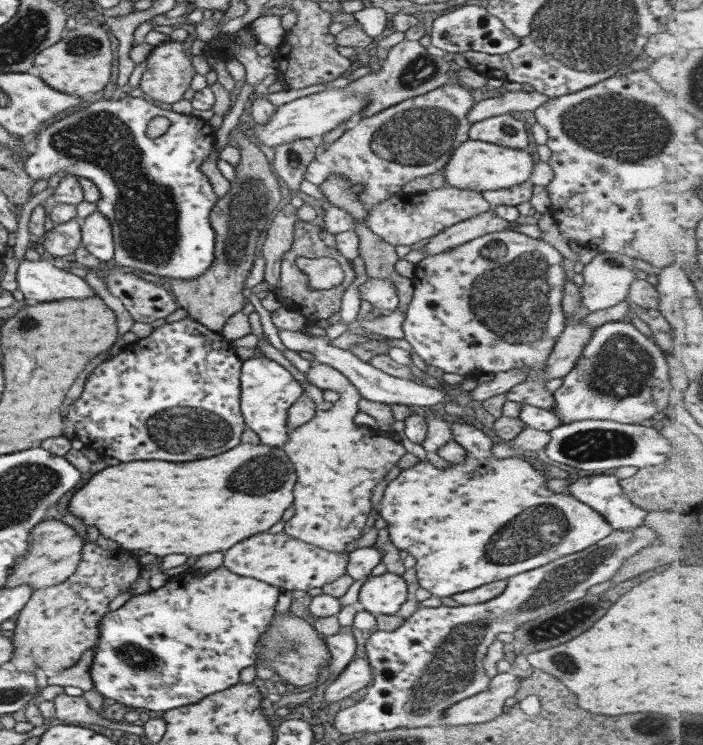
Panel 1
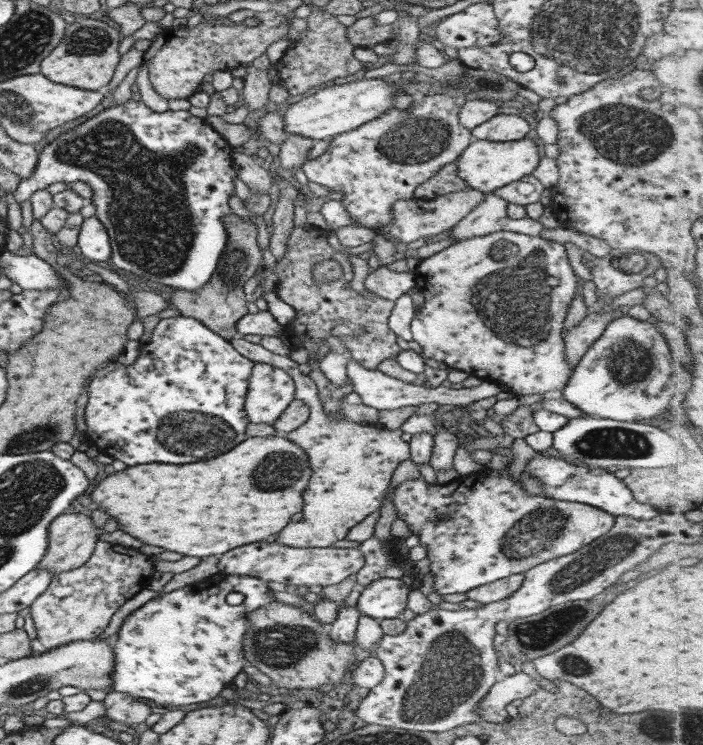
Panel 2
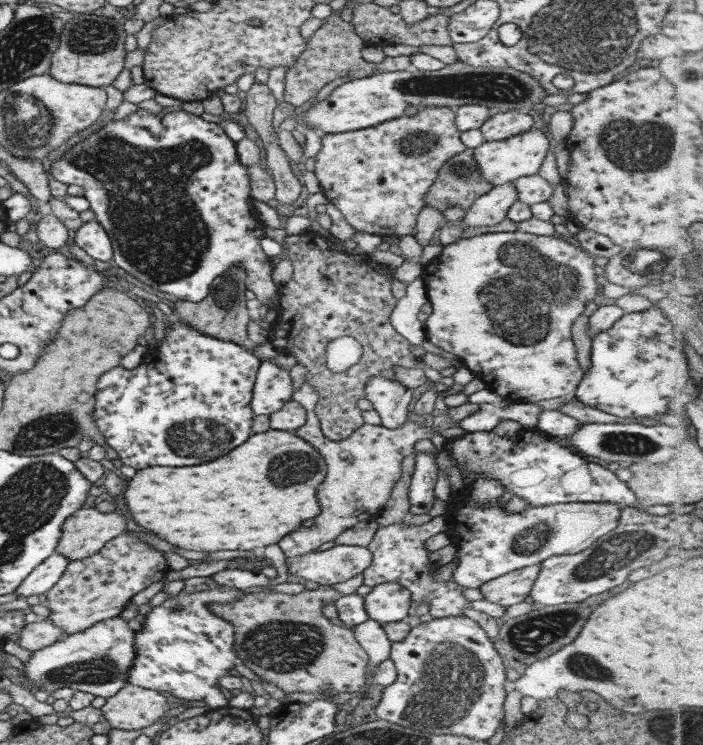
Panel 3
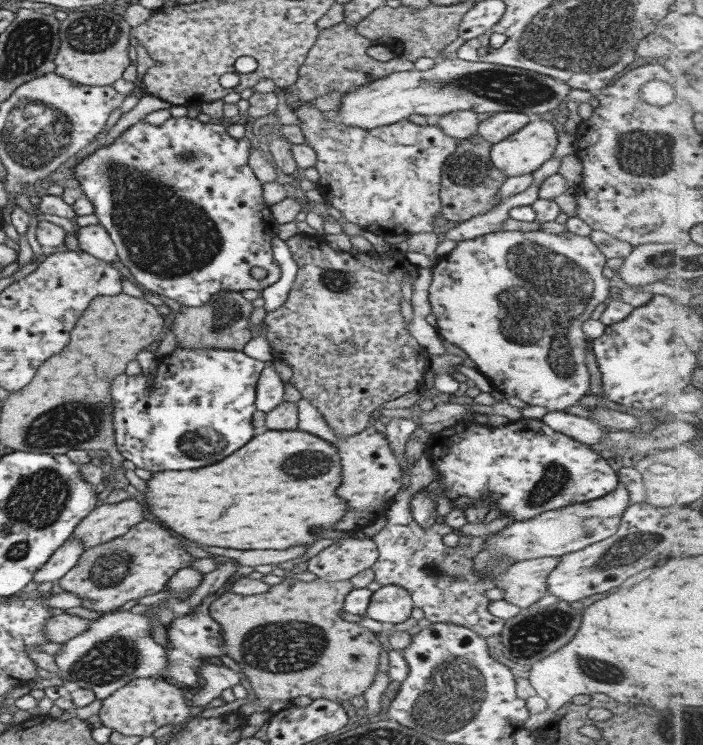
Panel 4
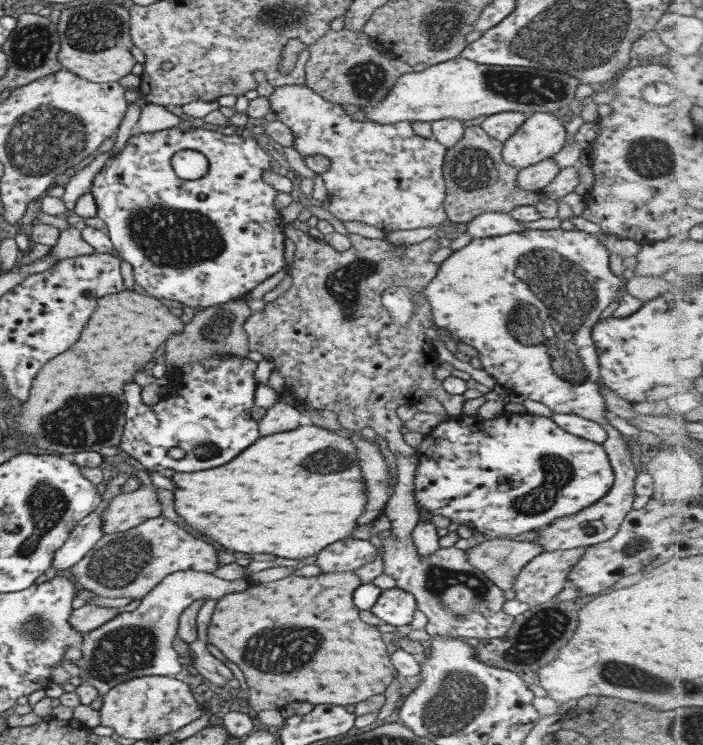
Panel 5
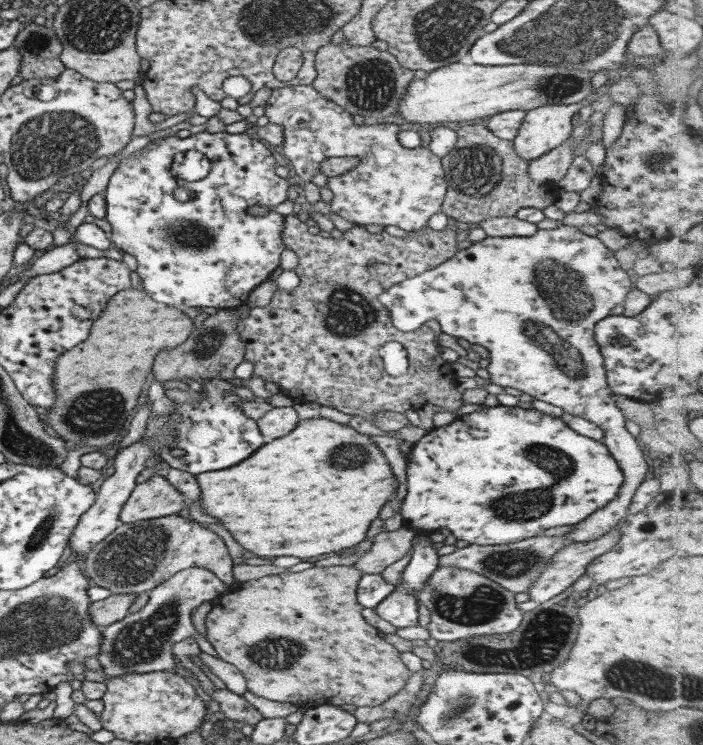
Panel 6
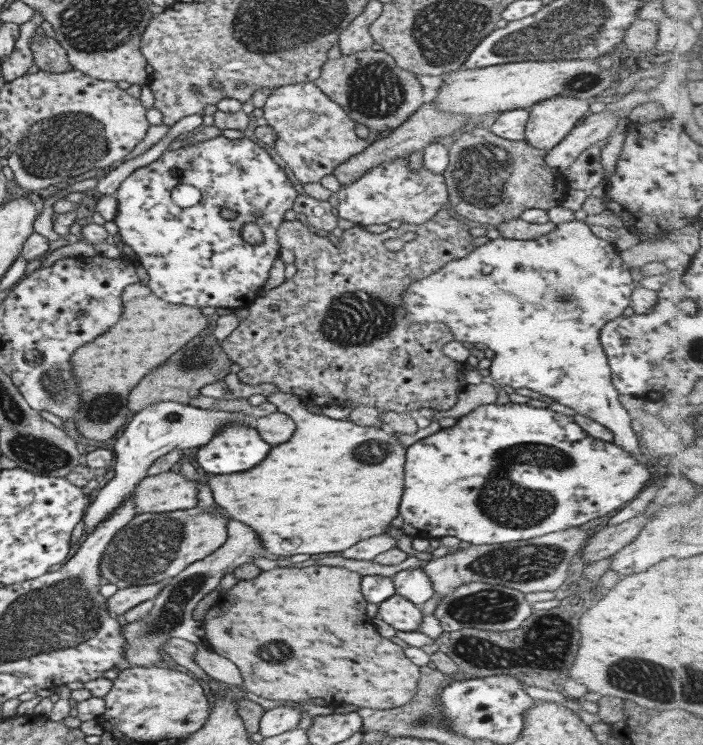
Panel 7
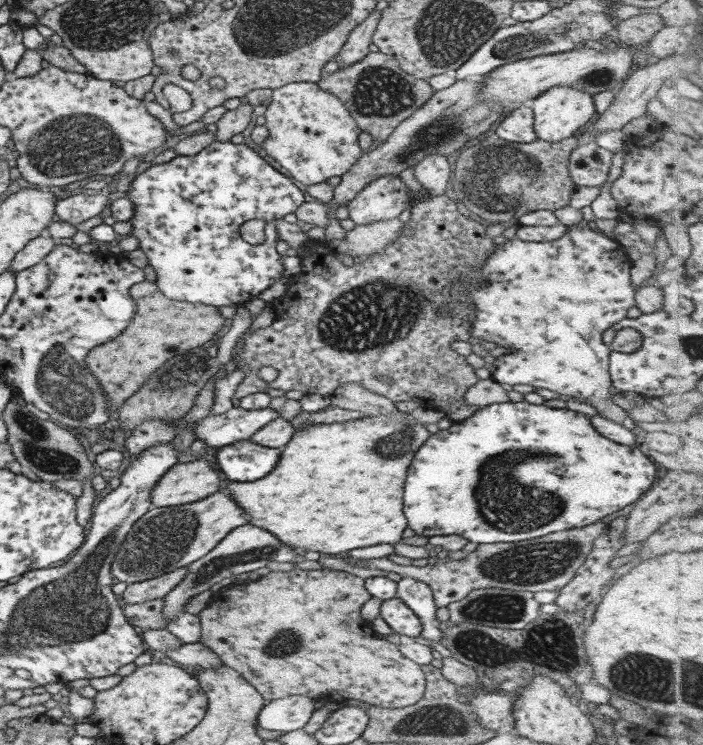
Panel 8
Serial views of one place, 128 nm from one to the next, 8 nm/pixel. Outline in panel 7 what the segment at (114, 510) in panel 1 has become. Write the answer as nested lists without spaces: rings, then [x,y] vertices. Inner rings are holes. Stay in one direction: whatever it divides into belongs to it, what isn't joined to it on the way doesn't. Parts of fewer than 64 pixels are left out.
[[[274,392],[274,394],[268,394],[268,403],[274,403],[277,406],[277,410],[283,413],[291,414],[292,419],[295,422],[296,428],[293,435],[282,444],[277,444],[270,449],[268,455],[264,461],[260,461],[260,464],[253,466],[252,469],[245,470],[241,473],[213,475],[208,478],[207,485],[212,490],[214,502],[223,509],[223,512],[234,518],[238,522],[243,522],[246,526],[249,526],[254,530],[255,534],[259,538],[259,542],[262,542],[265,550],[268,550],[267,555],[270,557],[286,557],[289,558],[290,554],[330,554],[331,552],[343,552],[346,548],[350,548],[353,544],[360,542],[360,540],[366,540],[371,536],[378,536],[383,532],[388,532],[388,526],[390,522],[399,515],[399,508],[402,498],[402,490],[405,487],[405,454],[407,448],[394,437],[391,429],[378,428],[377,426],[358,426],[358,423],[351,420],[336,420],[326,415],[319,414],[318,412],[312,412],[307,406],[305,406],[300,398],[295,395]]]

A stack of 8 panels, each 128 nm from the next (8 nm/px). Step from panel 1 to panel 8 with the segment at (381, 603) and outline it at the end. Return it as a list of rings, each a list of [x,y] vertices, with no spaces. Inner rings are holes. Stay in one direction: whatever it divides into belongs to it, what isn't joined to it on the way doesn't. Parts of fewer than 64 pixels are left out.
[[[397,597],[382,602],[379,618],[399,635],[414,638],[422,633],[420,617]]]

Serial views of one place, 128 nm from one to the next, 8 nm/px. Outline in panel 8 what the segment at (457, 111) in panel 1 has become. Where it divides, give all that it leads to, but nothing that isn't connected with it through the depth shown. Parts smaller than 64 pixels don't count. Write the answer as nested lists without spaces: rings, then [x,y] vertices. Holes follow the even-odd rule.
[[[293,82],[274,89],[272,100],[265,112],[265,128],[268,130],[268,138],[262,143],[262,148],[270,158],[280,162],[290,176],[294,176],[293,180],[306,184],[306,187],[326,182],[328,178],[334,176],[342,177],[362,156],[358,142],[362,131],[352,119],[349,109],[337,96],[322,90],[317,83]],[[384,176],[378,178],[376,182],[370,182],[360,194],[347,206],[348,216],[356,225],[366,225],[382,220],[390,220],[400,216],[410,205],[417,204],[414,198],[411,198],[412,190],[402,182],[399,176]]]

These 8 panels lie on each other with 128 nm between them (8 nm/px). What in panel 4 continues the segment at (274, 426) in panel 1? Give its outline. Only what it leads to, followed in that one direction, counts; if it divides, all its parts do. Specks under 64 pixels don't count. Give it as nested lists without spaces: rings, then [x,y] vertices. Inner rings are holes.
[[[266,364],[260,373],[257,387],[255,405],[262,412],[270,412],[280,405],[285,394],[284,383],[280,379],[280,374],[273,365]]]

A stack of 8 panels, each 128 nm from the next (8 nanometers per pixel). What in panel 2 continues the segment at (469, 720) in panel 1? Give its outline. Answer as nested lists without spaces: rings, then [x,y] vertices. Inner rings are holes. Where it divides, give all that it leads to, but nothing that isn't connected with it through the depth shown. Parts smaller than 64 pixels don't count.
[[[519,673],[514,676],[501,676],[493,684],[493,688],[481,700],[477,712],[481,716],[480,722],[504,723],[509,720],[505,709],[512,700],[523,699],[538,690],[538,684],[532,677]]]

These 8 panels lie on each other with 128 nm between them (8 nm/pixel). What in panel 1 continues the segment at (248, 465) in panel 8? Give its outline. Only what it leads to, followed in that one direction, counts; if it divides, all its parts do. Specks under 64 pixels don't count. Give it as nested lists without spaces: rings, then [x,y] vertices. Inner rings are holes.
[[[185,317],[175,322],[166,322],[155,328],[149,340],[138,339],[124,347],[124,350],[108,362],[103,362],[88,376],[84,392],[76,402],[68,408],[66,418],[74,426],[75,438],[81,440],[85,446],[94,448],[102,455],[107,453],[110,458],[118,458],[121,462],[132,461],[168,461],[168,462],[190,462],[203,458],[210,458],[222,454],[241,442],[241,434],[247,428],[243,414],[241,413],[241,382],[240,373],[243,362],[235,353],[235,347],[221,333],[206,328],[202,323],[192,317]]]

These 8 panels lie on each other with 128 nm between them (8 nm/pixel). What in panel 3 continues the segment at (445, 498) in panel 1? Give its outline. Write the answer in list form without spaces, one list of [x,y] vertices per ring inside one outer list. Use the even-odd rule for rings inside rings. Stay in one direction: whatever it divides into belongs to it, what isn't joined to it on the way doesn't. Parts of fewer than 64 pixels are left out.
[[[466,489],[451,493],[446,518],[458,560],[451,577],[456,584],[478,588],[493,578],[539,564],[547,558],[582,552],[618,526],[622,509],[615,502],[560,503],[516,513],[507,512],[504,505],[498,499],[476,508]]]

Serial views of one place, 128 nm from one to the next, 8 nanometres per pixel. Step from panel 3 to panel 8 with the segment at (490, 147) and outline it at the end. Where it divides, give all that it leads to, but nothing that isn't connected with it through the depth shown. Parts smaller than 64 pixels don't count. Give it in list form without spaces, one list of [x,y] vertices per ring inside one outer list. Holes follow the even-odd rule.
[[[553,86],[544,94],[535,97],[530,107],[534,112],[534,133],[539,140],[560,143],[581,132],[598,116],[592,94],[584,90],[576,90],[572,86]]]

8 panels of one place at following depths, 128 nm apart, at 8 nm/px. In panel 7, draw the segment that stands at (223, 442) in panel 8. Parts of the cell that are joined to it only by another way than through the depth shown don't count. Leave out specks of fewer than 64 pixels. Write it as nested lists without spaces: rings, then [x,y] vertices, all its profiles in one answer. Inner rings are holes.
[[[174,401],[158,402],[137,412],[124,433],[119,438],[113,439],[111,443],[115,458],[112,464],[114,477],[107,481],[105,487],[96,494],[96,498],[92,499],[90,507],[85,510],[84,531],[92,532],[119,506],[122,506],[123,502],[133,494],[136,485],[147,476],[150,465],[160,456],[178,448],[191,451],[204,446],[213,439],[220,427],[228,423],[238,423],[254,428],[257,418],[241,412],[208,410]]]

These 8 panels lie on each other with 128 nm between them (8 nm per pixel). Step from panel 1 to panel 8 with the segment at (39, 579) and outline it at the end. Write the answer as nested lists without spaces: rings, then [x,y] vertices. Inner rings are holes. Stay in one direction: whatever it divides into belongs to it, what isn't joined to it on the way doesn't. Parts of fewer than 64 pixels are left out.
[[[207,458],[178,463],[165,472],[151,490],[154,507],[180,506],[202,500],[220,490],[220,470]]]

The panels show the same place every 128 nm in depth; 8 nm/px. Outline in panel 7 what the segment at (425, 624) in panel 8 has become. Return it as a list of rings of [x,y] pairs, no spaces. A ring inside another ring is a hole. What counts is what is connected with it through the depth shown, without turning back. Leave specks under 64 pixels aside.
[[[416,566],[399,571],[393,576],[395,593],[422,608],[424,602],[434,597],[434,589],[430,577],[425,574],[423,566]]]

